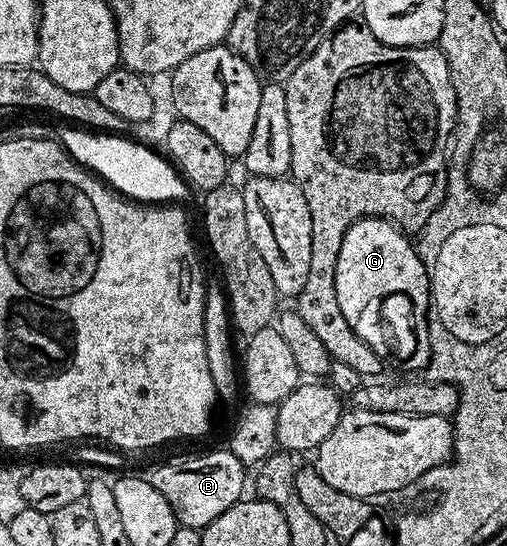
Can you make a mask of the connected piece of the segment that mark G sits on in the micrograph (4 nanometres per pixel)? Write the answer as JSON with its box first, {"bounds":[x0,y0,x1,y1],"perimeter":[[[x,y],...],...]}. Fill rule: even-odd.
{"bounds":[334,216,432,374],"perimeter":[[[379,216],[359,220],[342,238],[334,286],[342,315],[356,334],[380,353],[385,365],[393,364],[404,374],[416,374],[419,368],[427,369],[432,356],[428,324],[430,268],[408,240],[391,220]],[[392,303],[408,308],[408,321],[401,328],[392,328],[388,317]]]}

